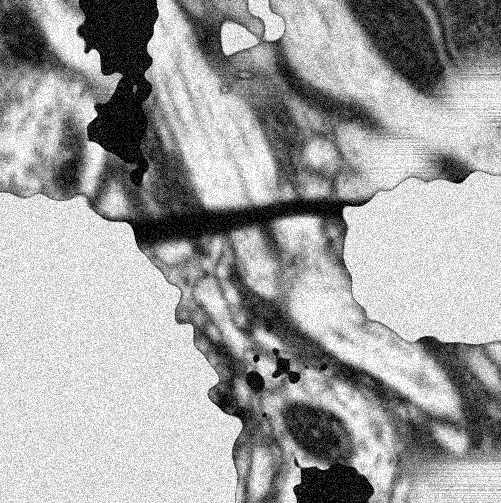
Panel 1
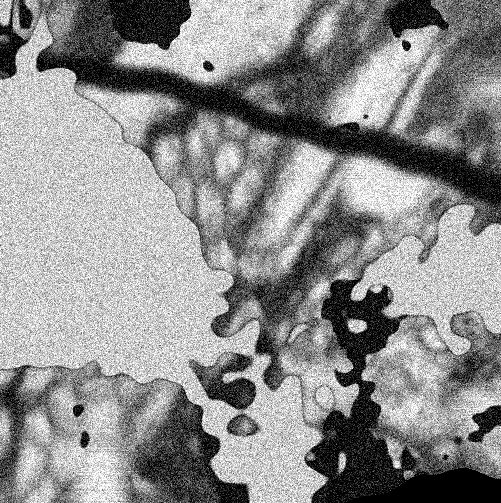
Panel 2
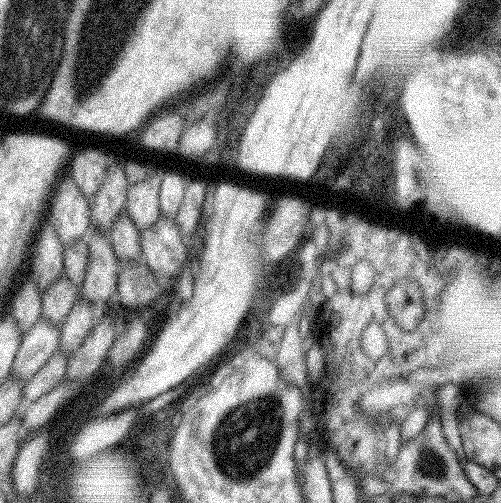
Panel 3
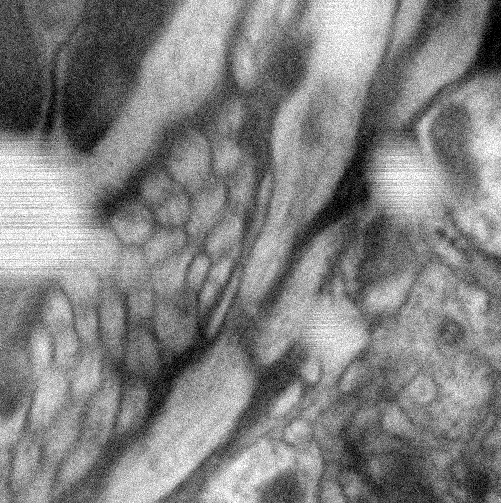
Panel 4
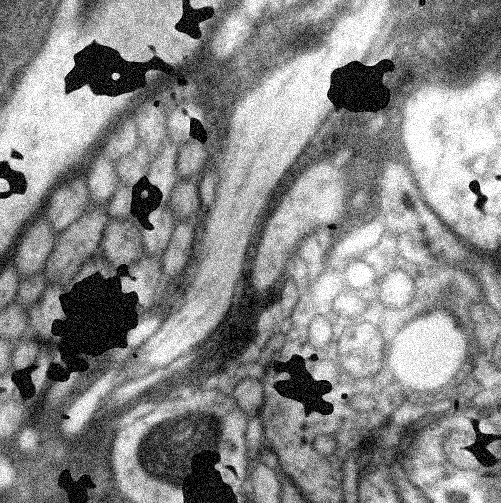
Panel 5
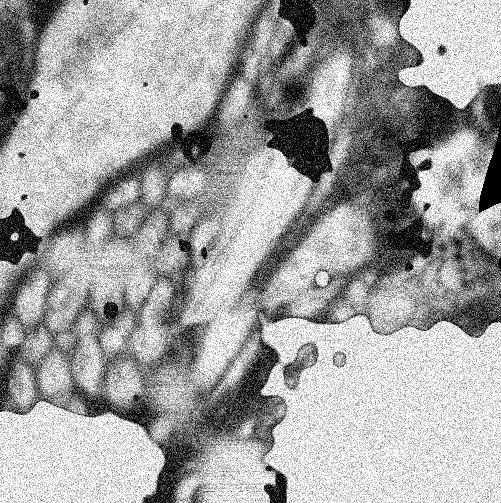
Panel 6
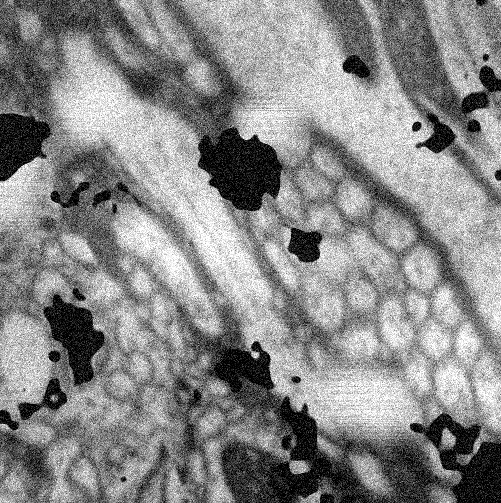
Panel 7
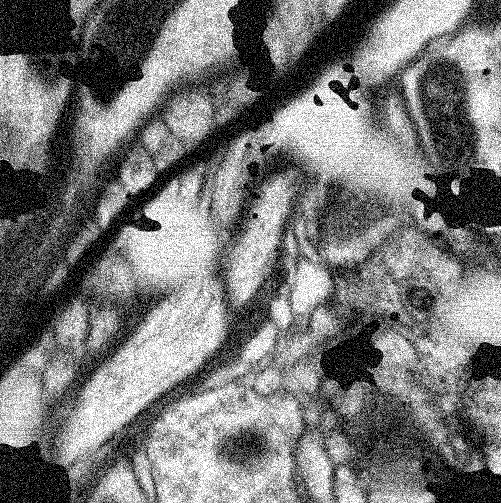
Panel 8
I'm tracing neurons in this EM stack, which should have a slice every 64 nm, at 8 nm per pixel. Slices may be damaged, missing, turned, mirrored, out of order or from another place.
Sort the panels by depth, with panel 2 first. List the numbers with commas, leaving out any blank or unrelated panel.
2, 6, 5, 7, 3, 1, 4, 8

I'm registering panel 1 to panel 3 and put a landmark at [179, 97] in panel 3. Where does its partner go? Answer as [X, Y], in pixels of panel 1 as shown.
[339, 114]

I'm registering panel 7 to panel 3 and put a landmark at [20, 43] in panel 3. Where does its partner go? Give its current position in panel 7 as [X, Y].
[417, 34]

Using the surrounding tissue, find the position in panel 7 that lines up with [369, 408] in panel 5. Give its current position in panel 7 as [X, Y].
[72, 425]

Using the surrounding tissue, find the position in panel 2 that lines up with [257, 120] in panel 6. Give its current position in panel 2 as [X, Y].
[345, 44]

